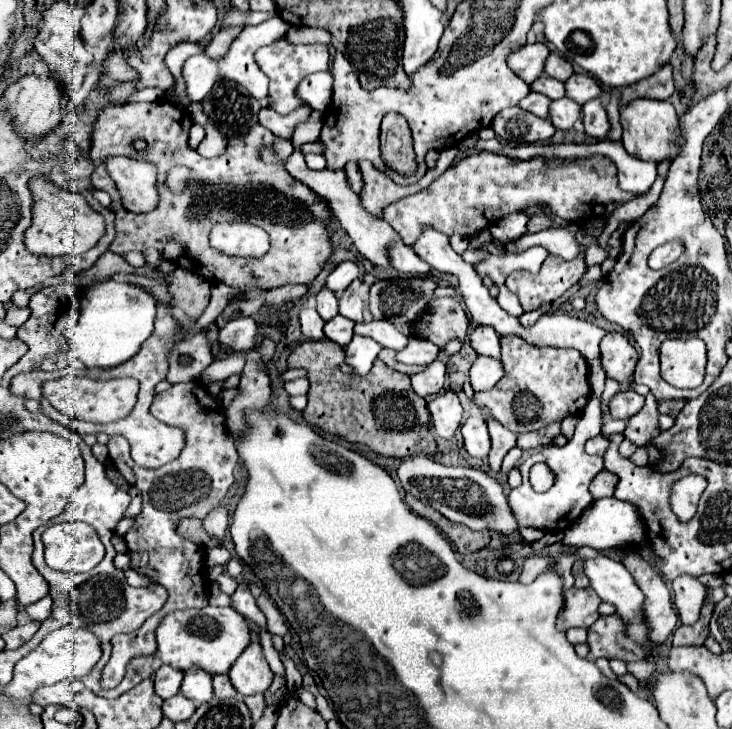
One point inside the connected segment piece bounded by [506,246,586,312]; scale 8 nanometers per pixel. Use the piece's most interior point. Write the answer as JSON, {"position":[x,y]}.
{"position":[557,275]}

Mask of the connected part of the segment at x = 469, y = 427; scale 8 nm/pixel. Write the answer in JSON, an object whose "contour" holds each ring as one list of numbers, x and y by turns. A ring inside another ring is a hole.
{"contour":[[472,412,462,426,466,452,474,458,486,458,490,452,490,436,486,430,486,422,478,412]]}

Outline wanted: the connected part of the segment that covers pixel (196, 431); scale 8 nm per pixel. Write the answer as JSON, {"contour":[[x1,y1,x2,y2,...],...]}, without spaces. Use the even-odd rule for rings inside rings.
{"contour":[[196,382,188,384,172,384,170,390,156,394,152,404,152,414,168,424,184,430,186,444,180,452,178,460,164,464,156,470,144,470,130,458,130,446,122,436,112,436,108,442,110,460,116,470,126,478,128,484,136,486,142,492,142,512,136,516,134,526,126,532,124,540,130,554,132,570,146,574,152,582,160,582,168,588,168,602,164,608,146,620,132,634,118,634,112,638,112,658,104,668,100,686,114,688,126,674,126,666,132,658,152,656,156,650,154,630,158,622,174,610,184,608,204,608,208,606,208,576,204,564,204,550,192,540,178,534,176,526,182,518,198,518,204,520,220,500,228,494,234,484,232,470,238,464,238,454,234,448,234,440,228,436,224,422,224,408,218,398,210,396,204,386,196,386]]}

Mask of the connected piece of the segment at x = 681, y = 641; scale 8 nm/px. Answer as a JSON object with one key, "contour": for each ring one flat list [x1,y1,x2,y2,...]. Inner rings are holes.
{"contour":[[706,602,702,608,702,614,700,614,700,620,696,624,676,628,672,634,674,646,702,646,704,640,708,638,708,622,712,616,712,608,714,606]]}

